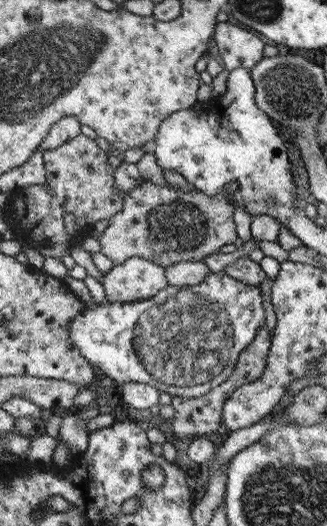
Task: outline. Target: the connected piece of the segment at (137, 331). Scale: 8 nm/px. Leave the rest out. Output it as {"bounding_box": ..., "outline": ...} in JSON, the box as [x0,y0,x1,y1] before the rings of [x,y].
{"bounding_box":[68,270,265,397],"outline":[[[224,270],[206,277],[199,285],[167,286],[144,300],[107,302],[93,299],[68,323],[70,341],[78,352],[103,375],[117,383],[137,381],[171,396],[199,397],[221,385],[233,373],[239,354],[253,341],[265,322],[259,285],[233,279]]]}

